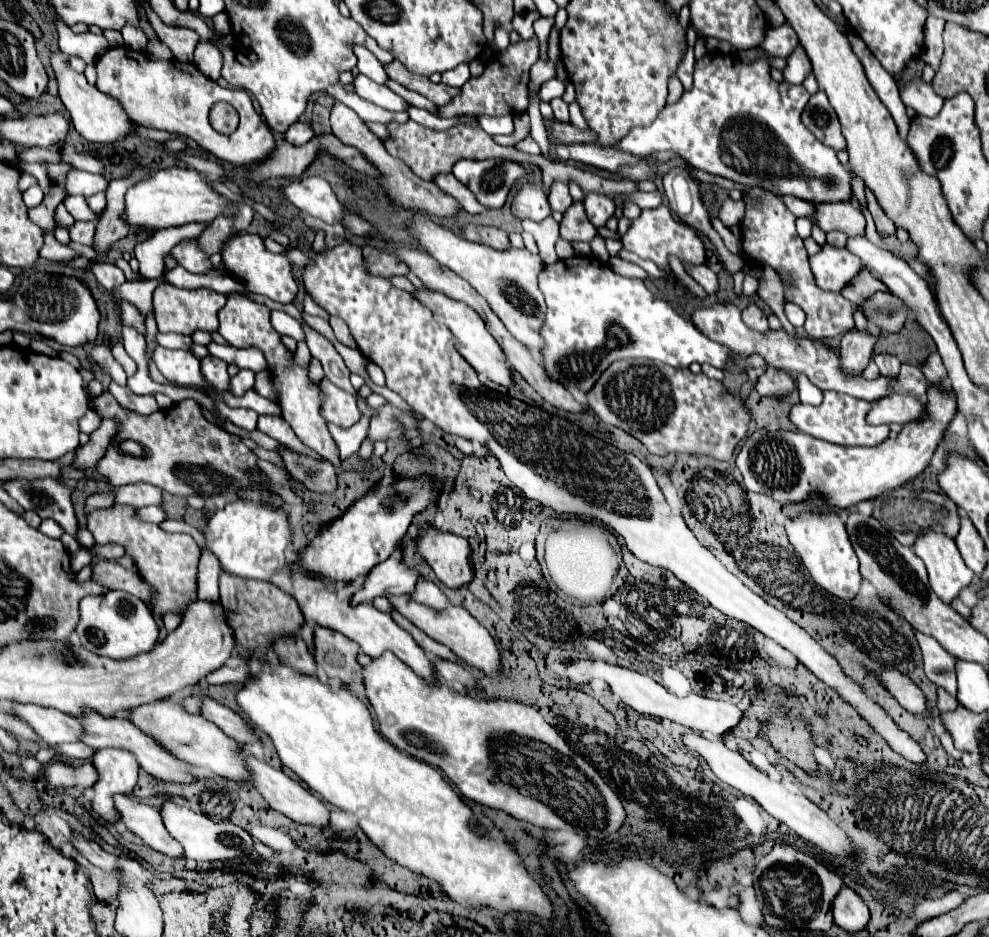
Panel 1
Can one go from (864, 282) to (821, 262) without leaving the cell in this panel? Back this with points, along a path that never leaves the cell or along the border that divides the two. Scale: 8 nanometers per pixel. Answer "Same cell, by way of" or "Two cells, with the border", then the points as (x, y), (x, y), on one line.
Two cells, with the border (841, 293), (842, 290), (844, 288), (847, 288), (847, 285), (850, 285), (851, 281), (854, 280), (856, 276), (858, 276), (859, 271), (864, 266)

